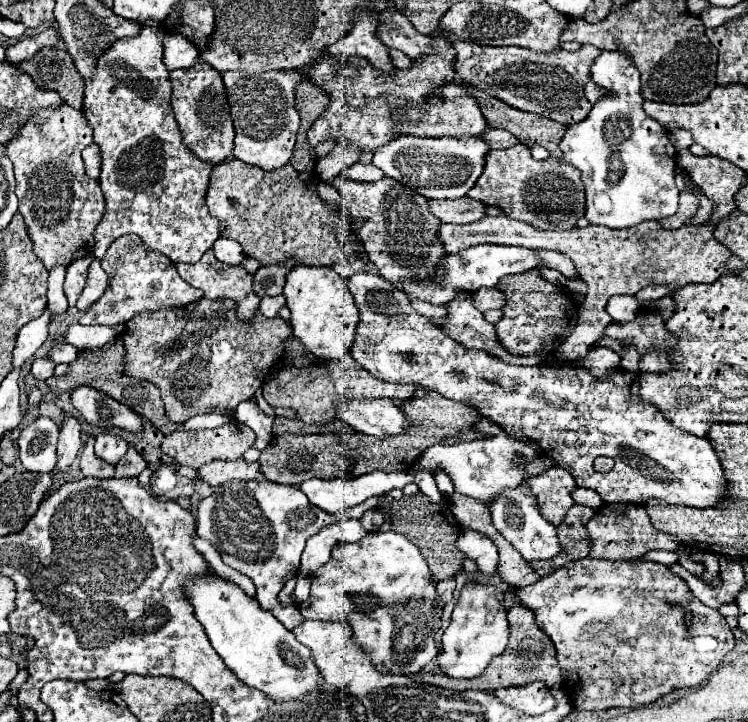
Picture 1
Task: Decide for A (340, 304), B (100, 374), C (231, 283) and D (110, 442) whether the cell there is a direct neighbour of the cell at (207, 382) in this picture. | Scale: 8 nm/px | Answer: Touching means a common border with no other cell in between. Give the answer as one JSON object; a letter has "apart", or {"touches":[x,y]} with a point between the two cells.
{"A":{"touches":[291,328]},"B":{"touches":[149,381]},"C":{"touches":[236,306]},"D":"apart"}

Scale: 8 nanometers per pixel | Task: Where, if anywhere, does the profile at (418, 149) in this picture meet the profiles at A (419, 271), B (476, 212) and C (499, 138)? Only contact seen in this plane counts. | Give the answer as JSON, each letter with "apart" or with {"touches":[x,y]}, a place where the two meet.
{"A":{"touches":[406,186]},"B":{"touches":[448,198]},"C":{"touches":[486,141]}}

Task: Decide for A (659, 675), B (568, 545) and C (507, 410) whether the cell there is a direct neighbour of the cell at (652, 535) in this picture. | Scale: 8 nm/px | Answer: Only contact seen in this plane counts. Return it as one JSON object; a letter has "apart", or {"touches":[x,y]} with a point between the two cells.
{"A":{"touches":[615,560]},"B":{"touches":[588,532]},"C":{"touches":[623,502]}}

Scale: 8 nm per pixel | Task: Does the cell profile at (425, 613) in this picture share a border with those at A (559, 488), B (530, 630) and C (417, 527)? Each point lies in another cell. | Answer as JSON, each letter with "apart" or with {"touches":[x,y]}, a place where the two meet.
{"A":"apart","B":{"touches":[422,669]},"C":{"touches":[417,547]}}

